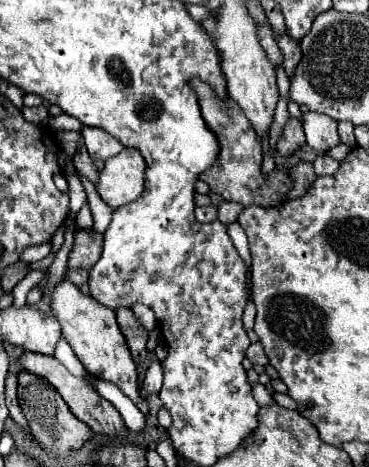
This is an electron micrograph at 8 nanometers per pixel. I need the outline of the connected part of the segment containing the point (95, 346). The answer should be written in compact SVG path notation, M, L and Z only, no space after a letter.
M63 280L55 292L53 292L53 312L61 324L61 332L71 344L73 352L81 360L83 368L101 380L113 382L115 386L121 388L125 396L129 396L135 405L146 416L149 412L148 403L139 398L139 384L137 384L137 366L129 354L129 348L125 344L125 338L117 326L115 312L109 308L103 308L97 300L91 300L91 296L83 294L73 282Z

